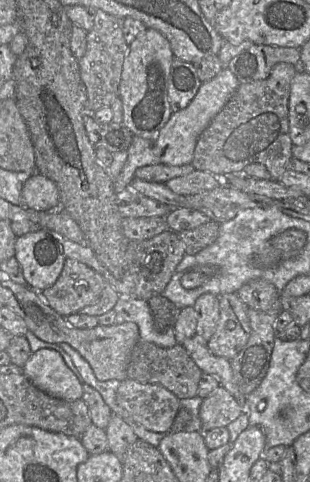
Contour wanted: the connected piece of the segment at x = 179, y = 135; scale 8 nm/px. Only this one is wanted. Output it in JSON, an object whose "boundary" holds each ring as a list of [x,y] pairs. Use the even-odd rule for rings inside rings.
{"boundary":[[[226,67],[213,79],[202,82],[195,97],[187,107],[173,112],[167,123],[159,130],[154,140],[154,148],[161,163],[172,166],[192,163],[199,136],[224,108],[239,85],[236,76]]]}

